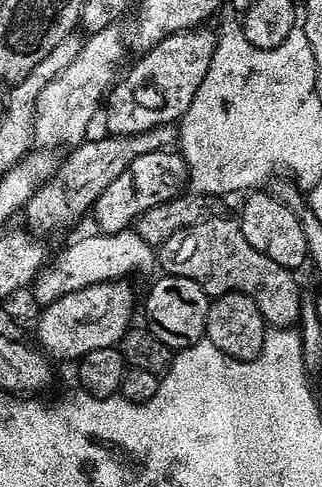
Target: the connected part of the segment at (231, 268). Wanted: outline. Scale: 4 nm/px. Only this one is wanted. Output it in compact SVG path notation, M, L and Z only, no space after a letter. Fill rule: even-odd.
M217 214L171 234L171 238L167 238L167 242L163 242L156 249L155 260L159 268L161 264L160 271L164 275L191 278L210 298L228 292L247 294L247 298L251 298L251 302L259 306L259 314L263 314L266 325L274 328L293 328L301 319L303 292L300 282L297 281L298 273L292 268L279 266L279 262L271 262L267 254L259 254L259 250L255 250L255 246L251 246L251 242L243 238L243 230L236 219L224 220L221 214Z

